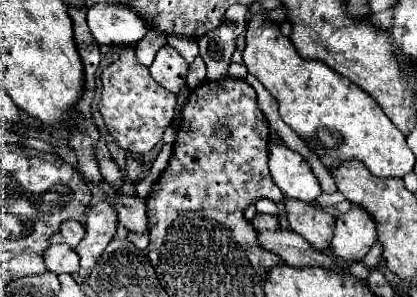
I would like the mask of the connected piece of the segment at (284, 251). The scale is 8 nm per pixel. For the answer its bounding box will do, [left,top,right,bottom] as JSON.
[258,229,338,269]

